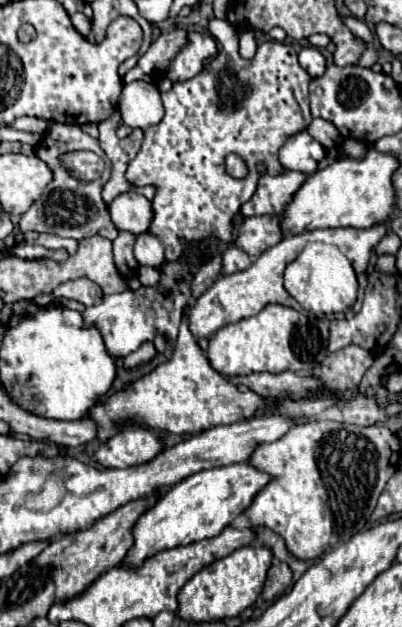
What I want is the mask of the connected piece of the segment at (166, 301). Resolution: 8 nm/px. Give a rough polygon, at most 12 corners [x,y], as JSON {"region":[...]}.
{"region":[[164,262],[156,286],[82,312],[112,356],[176,340],[198,264]]}

